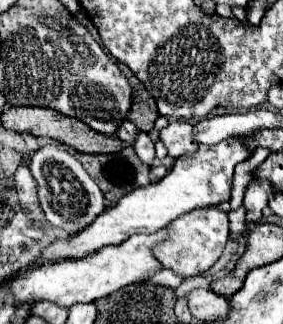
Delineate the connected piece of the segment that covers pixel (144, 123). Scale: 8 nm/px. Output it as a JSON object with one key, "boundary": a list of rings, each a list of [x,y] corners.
{"boundary":[[[119,61],[116,62],[119,64],[121,71],[127,75],[127,79],[131,83],[131,87],[133,87],[133,105],[131,105],[131,111],[129,111],[127,119],[131,123],[135,123],[139,131],[149,133],[155,127],[155,121],[159,117],[155,99],[149,95],[149,91],[145,89],[145,85],[135,77],[135,73],[127,69],[127,65]]]}

